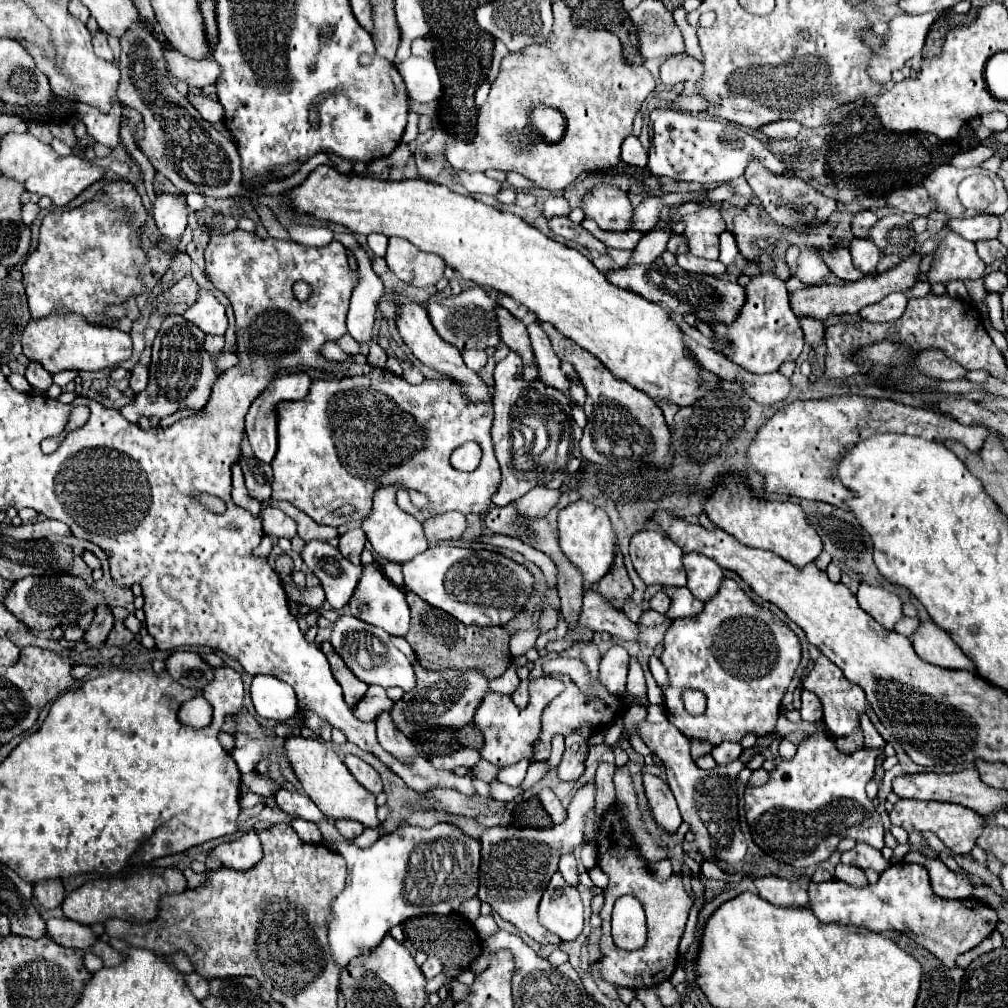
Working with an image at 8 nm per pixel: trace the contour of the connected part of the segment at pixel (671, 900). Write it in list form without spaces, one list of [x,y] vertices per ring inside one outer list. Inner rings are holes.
[[[611,807],[603,819],[599,839],[597,839],[597,851],[599,851],[599,863],[597,865],[609,877],[609,885],[603,891],[605,905],[599,913],[599,917],[603,919],[603,935],[601,935],[603,959],[601,959],[599,969],[601,969],[603,979],[613,983],[615,987],[627,987],[627,989],[653,987],[653,985],[659,985],[661,981],[669,979],[671,973],[675,971],[677,955],[679,955],[677,949],[679,949],[679,941],[681,941],[693,899],[685,893],[679,873],[675,873],[665,883],[655,881],[653,873],[649,871],[647,863],[637,853],[635,845],[631,843],[627,831],[619,819],[621,819],[619,809]],[[623,895],[637,897],[645,909],[645,915],[647,915],[647,943],[643,949],[637,949],[637,951],[619,949],[611,937],[611,911],[613,911],[615,901]]]

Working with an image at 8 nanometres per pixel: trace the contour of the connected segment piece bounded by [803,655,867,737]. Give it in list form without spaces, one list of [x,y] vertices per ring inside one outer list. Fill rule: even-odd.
[[[819,655],[819,659],[813,665],[813,669],[803,679],[803,689],[815,693],[821,699],[823,721],[825,721],[827,729],[835,737],[847,737],[847,735],[851,735],[853,731],[859,729],[859,717],[865,713],[865,707],[867,707],[865,693],[863,693],[863,689],[859,685],[847,681],[845,675],[841,673],[841,669],[835,663],[831,663],[825,655]]]

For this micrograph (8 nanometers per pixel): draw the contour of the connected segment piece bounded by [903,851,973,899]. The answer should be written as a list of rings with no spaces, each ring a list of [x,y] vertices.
[[[909,851],[903,861],[923,865],[929,871],[931,889],[937,897],[941,897],[941,899],[967,899],[971,895],[973,885],[969,883],[969,879],[949,871],[943,861],[933,861],[929,857],[921,855],[919,851]]]

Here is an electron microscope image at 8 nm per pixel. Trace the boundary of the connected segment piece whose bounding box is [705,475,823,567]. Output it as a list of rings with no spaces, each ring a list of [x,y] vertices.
[[[731,475],[729,481],[727,477],[725,481],[721,481],[721,487],[717,487],[717,493],[713,493],[705,503],[705,513],[719,529],[729,531],[735,539],[739,539],[747,547],[773,551],[795,567],[805,567],[813,563],[823,551],[817,531],[807,523],[805,513],[799,505],[755,499],[747,489],[747,485],[743,483],[743,477],[739,475],[735,475],[735,479]]]

